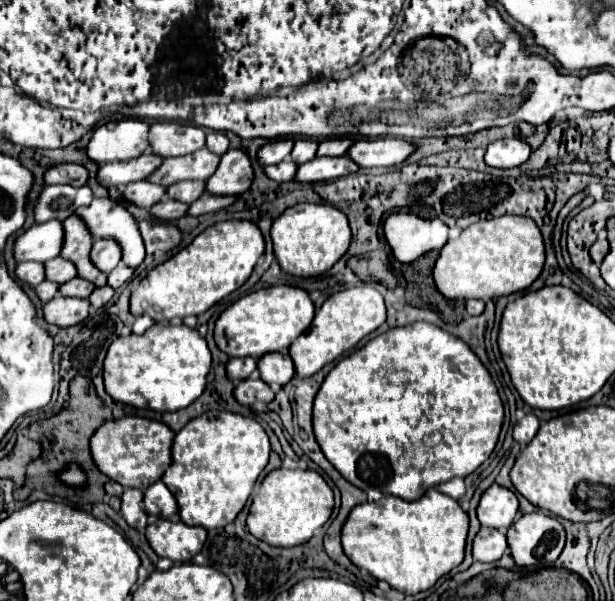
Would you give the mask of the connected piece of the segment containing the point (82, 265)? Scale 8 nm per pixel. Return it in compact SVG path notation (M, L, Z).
M73 214L67 220L63 220L63 226L65 226L65 242L63 242L61 256L77 266L77 274L81 278L93 282L95 286L105 286L107 274L99 272L99 268L91 264L89 254L91 254L93 236L87 234L87 226L83 224L83 220L79 220L79 216Z

